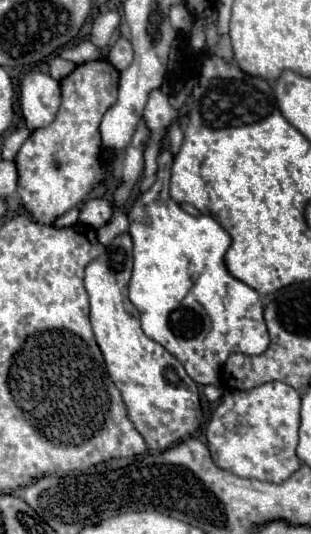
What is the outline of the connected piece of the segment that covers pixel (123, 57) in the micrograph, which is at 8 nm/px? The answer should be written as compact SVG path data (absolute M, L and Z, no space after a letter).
M124 38L118 40L118 42L112 46L110 54L108 54L108 62L110 62L112 66L116 66L118 70L128 68L128 64L132 64L132 60L134 60L132 46L130 46L130 42L124 40Z

